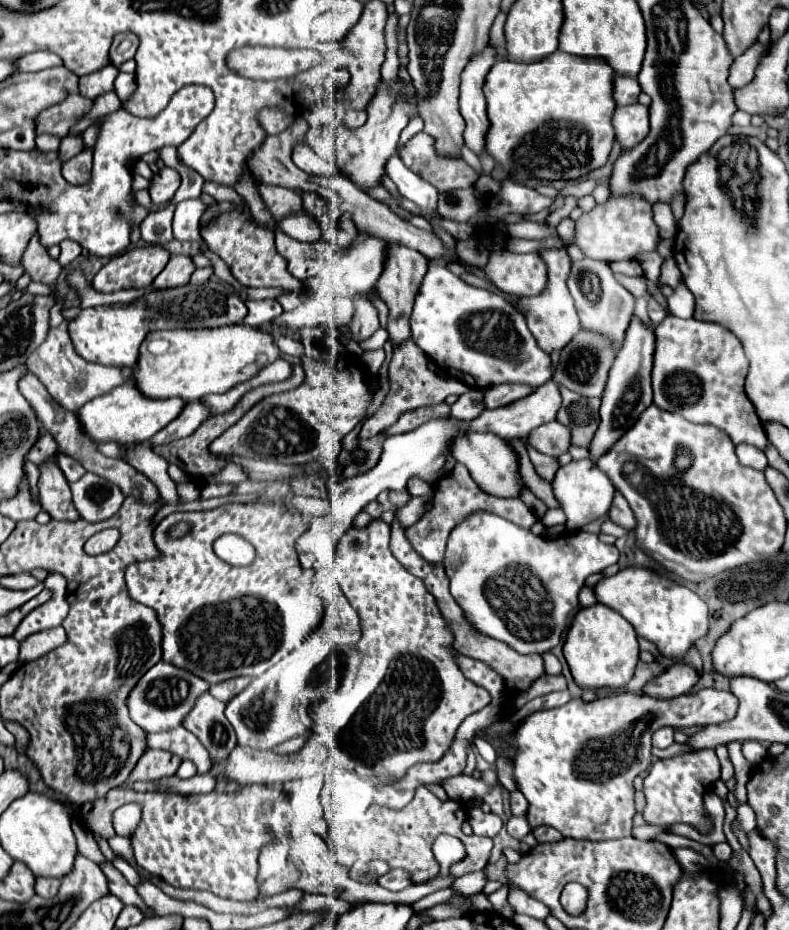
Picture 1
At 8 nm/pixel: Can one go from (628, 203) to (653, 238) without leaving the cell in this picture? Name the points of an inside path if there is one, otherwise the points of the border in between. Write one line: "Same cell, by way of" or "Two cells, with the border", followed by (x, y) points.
Same cell, by way of (633, 229)

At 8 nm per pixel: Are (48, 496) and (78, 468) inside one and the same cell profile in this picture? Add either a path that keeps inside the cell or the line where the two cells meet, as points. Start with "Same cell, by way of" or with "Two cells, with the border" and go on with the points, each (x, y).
Two cells, with the border (56, 461), (56, 463), (59, 465), (59, 468), (63, 471), (65, 478), (67, 478), (67, 480), (70, 483)

